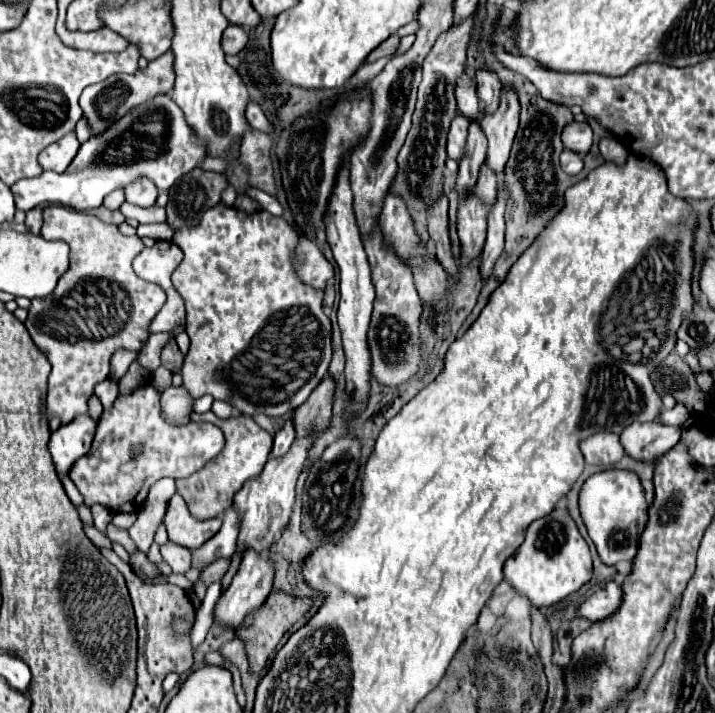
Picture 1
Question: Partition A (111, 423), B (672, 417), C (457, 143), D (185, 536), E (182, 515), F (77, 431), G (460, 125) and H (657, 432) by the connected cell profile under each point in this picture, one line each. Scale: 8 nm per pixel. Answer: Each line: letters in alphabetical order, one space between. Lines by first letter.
A
B
C G
D E
F
H

